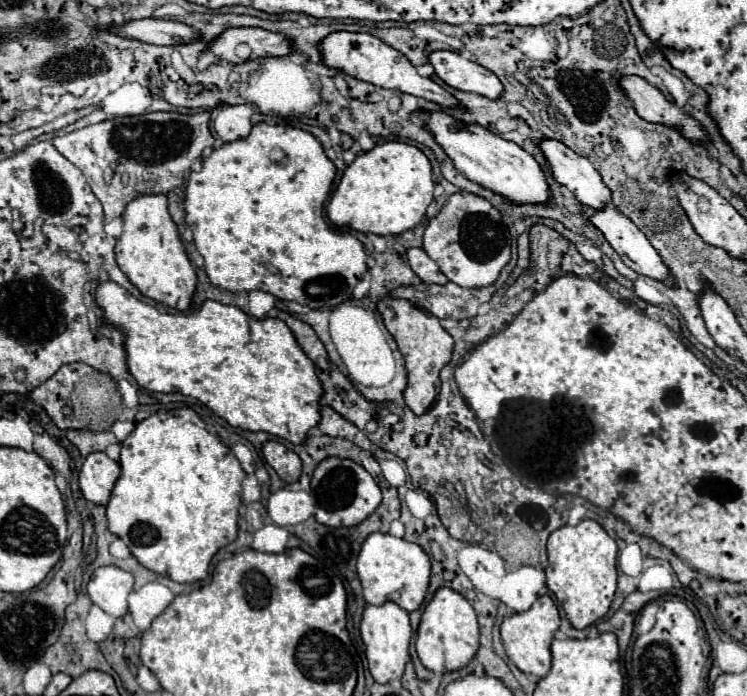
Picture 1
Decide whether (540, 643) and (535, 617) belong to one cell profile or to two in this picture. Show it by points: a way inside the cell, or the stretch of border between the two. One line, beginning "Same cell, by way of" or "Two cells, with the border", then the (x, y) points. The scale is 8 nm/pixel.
Same cell, by way of (544, 630)

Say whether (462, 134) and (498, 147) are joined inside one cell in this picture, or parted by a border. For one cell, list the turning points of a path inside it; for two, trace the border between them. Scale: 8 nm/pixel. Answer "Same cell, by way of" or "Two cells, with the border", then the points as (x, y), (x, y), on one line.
Same cell, by way of (479, 148)

